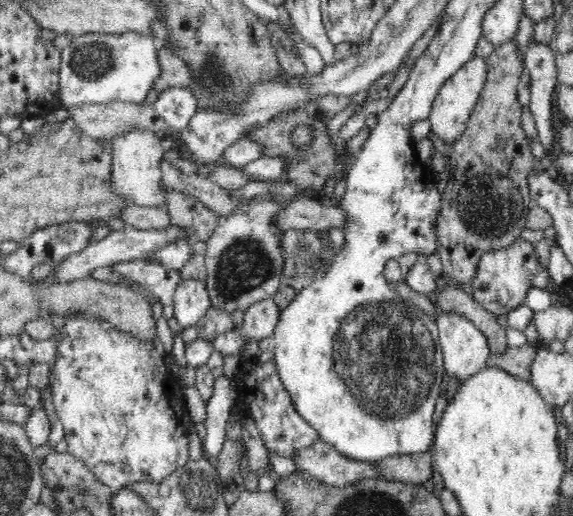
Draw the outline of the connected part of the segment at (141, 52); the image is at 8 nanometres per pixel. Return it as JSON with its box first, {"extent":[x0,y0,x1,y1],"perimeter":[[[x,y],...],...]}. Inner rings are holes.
{"extent":[58,31,161,107],"perimeter":[[[126,31],[125,34],[91,32],[72,36],[69,46],[63,48],[58,72],[61,107],[82,103],[123,101],[144,103],[153,82],[161,74],[157,56],[157,42],[151,34]]]}

